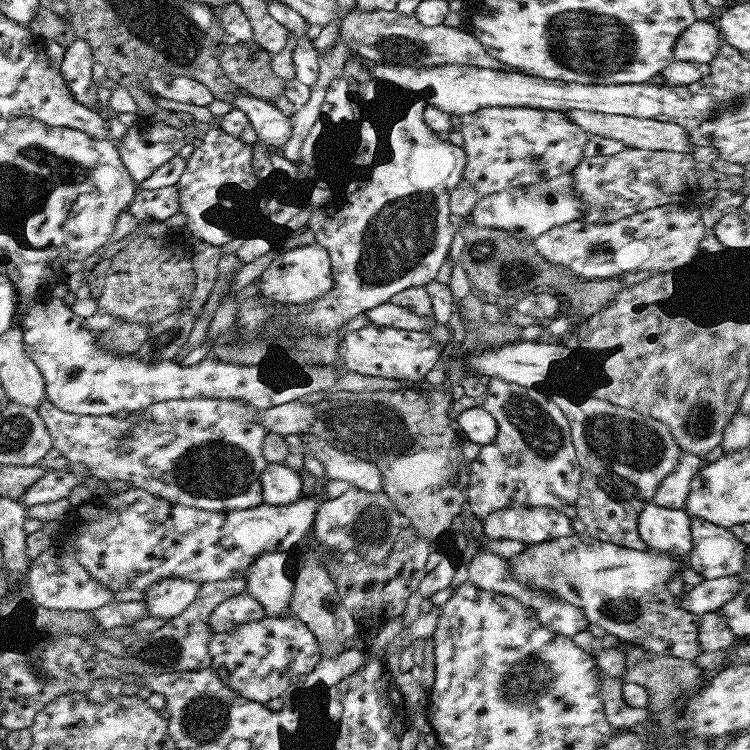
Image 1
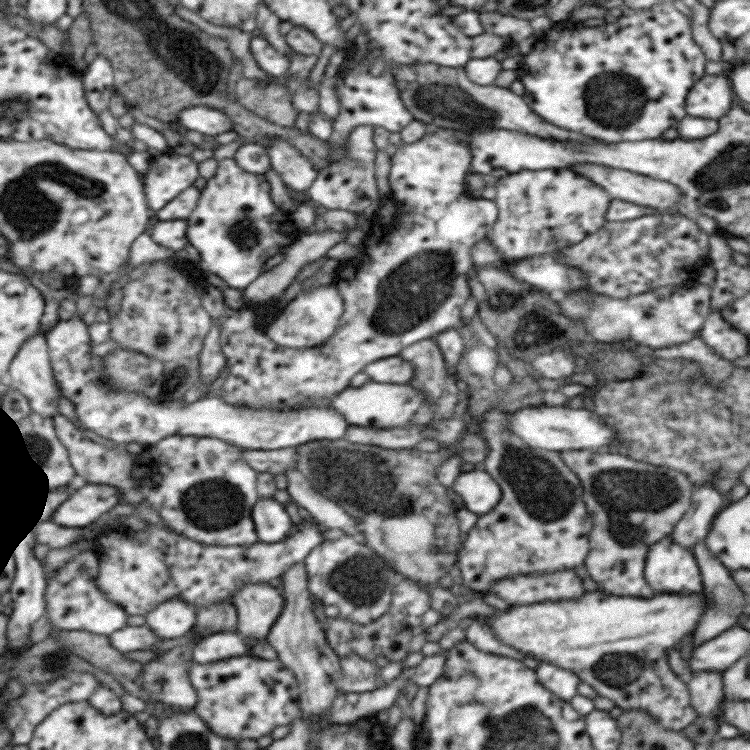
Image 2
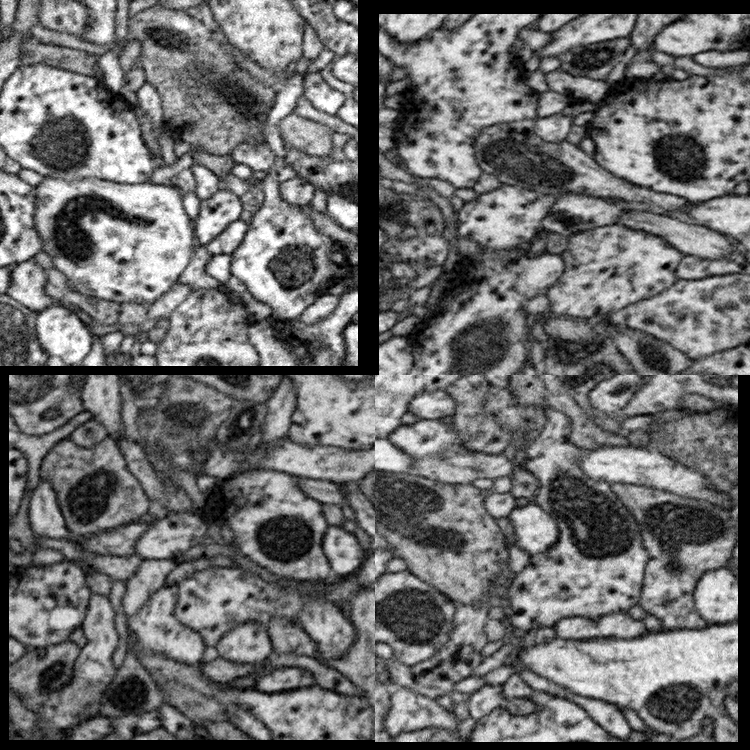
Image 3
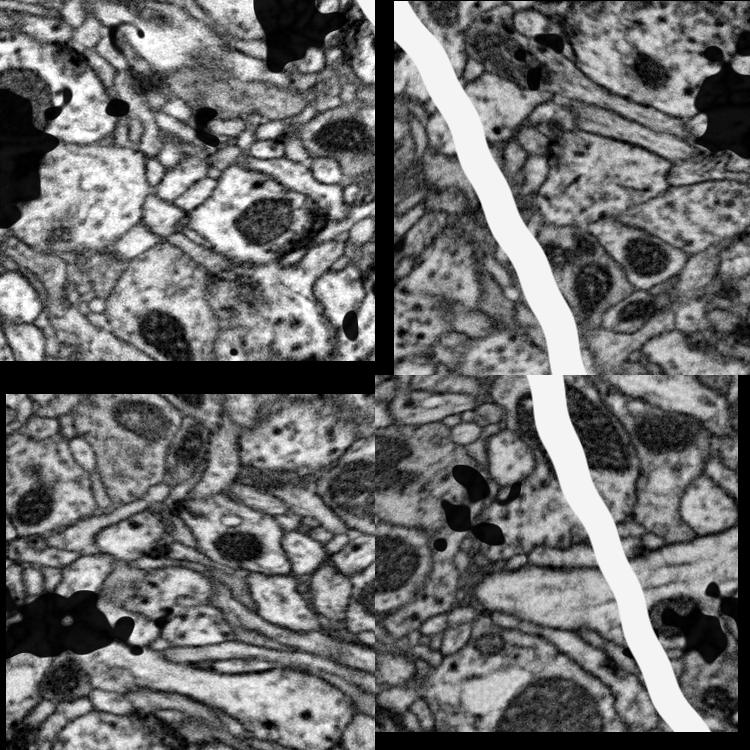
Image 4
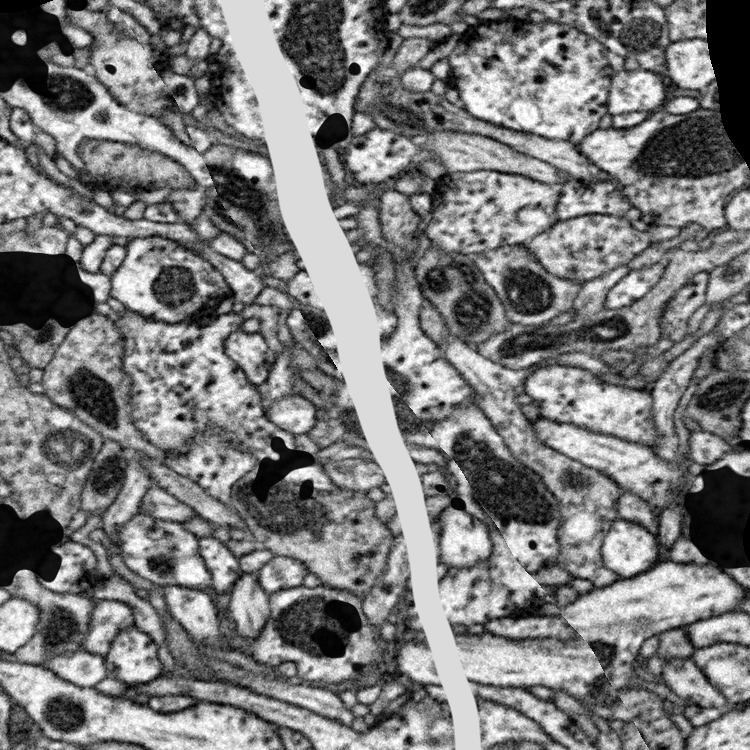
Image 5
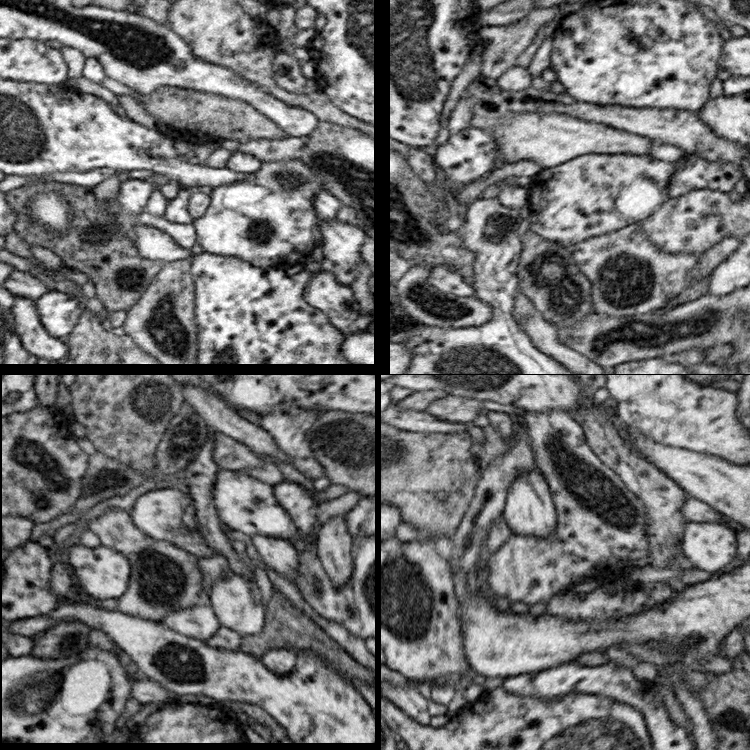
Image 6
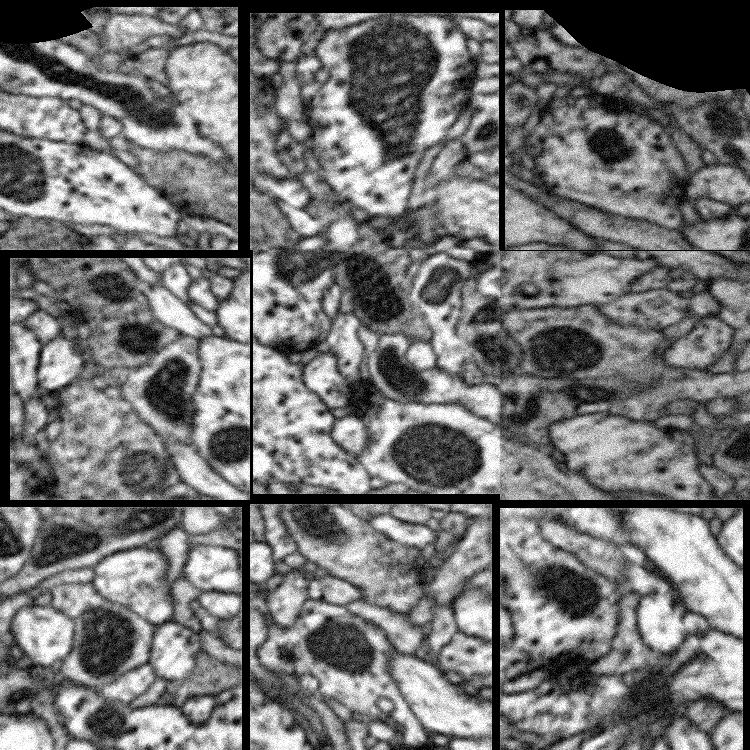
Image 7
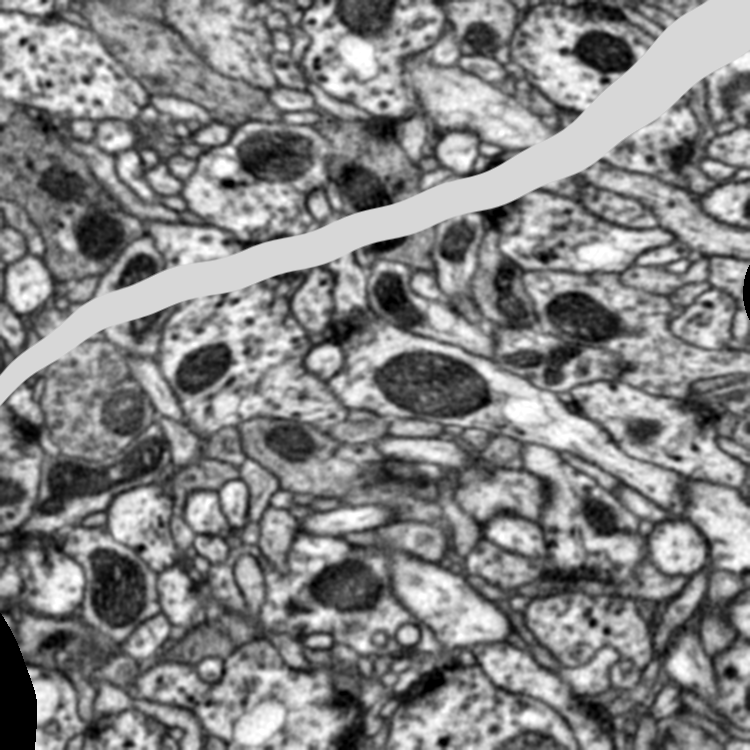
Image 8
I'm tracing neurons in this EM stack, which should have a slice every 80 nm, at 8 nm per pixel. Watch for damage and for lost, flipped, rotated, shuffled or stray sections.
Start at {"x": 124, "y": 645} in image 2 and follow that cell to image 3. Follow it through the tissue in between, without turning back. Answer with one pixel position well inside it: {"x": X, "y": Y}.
{"x": 220, "y": 671}

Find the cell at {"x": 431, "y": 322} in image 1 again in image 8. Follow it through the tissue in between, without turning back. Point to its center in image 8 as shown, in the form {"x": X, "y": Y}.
{"x": 325, "y": 359}

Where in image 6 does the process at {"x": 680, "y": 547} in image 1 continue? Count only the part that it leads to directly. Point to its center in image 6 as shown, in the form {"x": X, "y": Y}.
{"x": 710, "y": 546}

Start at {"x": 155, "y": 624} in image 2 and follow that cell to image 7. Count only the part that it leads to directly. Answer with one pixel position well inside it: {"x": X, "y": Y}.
{"x": 174, "y": 650}

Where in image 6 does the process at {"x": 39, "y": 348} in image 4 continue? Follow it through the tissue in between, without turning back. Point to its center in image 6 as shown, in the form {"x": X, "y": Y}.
{"x": 28, "y": 325}

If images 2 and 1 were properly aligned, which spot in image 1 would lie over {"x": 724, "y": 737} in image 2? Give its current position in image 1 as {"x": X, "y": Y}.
{"x": 741, "y": 661}

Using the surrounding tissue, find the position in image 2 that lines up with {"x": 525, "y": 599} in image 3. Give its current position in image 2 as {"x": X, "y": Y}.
{"x": 471, "y": 564}

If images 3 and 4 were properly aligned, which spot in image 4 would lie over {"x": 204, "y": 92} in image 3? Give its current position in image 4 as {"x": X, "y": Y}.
{"x": 174, "y": 53}

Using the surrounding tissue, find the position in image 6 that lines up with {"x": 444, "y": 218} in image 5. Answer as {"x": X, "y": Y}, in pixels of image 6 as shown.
{"x": 542, "y": 215}

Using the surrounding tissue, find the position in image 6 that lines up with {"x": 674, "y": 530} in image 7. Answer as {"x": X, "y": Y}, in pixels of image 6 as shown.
{"x": 733, "y": 485}

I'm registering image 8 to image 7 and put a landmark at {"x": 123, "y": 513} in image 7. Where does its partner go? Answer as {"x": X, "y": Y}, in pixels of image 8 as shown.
{"x": 126, "y": 452}

